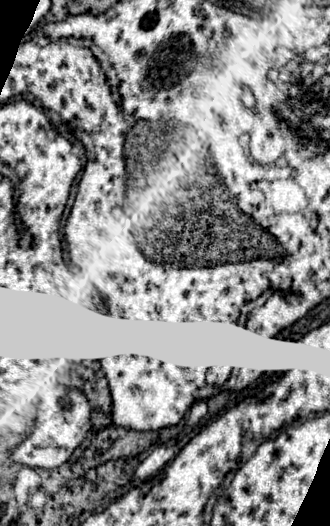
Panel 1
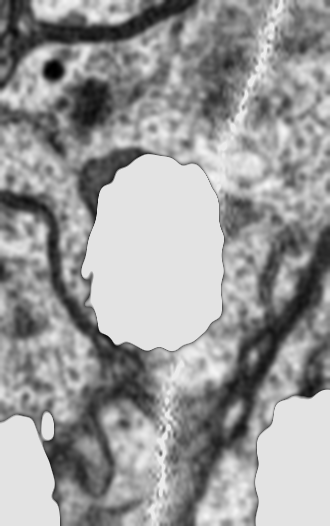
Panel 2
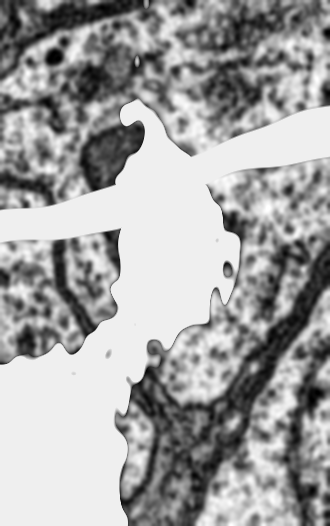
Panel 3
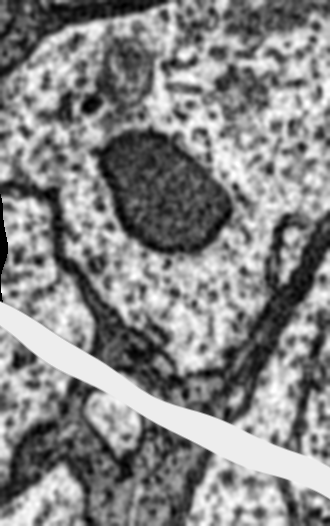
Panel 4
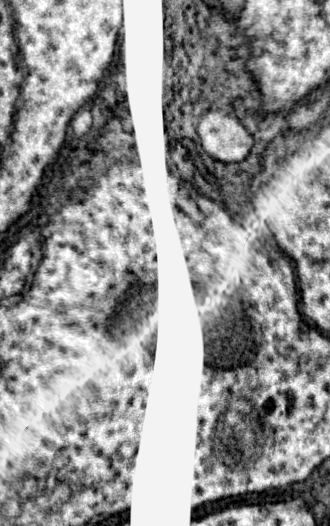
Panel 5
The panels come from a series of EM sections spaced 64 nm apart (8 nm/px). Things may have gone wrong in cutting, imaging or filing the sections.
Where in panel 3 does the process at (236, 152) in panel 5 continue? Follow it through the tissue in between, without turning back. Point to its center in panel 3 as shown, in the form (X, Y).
(133, 435)

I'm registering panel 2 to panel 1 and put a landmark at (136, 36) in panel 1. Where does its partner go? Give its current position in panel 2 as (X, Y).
(47, 88)

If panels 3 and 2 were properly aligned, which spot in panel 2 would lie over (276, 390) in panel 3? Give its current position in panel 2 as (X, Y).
(276, 376)

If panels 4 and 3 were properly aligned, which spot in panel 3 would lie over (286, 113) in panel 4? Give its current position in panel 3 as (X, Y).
(270, 107)

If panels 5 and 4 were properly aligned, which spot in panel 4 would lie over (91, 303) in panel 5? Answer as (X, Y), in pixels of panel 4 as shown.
(231, 216)

